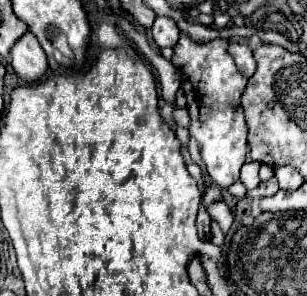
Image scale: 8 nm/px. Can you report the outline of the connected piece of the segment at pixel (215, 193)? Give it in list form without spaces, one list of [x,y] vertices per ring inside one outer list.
[[[204,183],[204,195],[202,195],[200,203],[208,209],[208,205],[212,205],[212,203],[216,203],[216,201],[220,201],[220,199],[222,199],[220,187],[216,187],[216,183],[212,183],[212,185],[206,185],[206,183]]]

